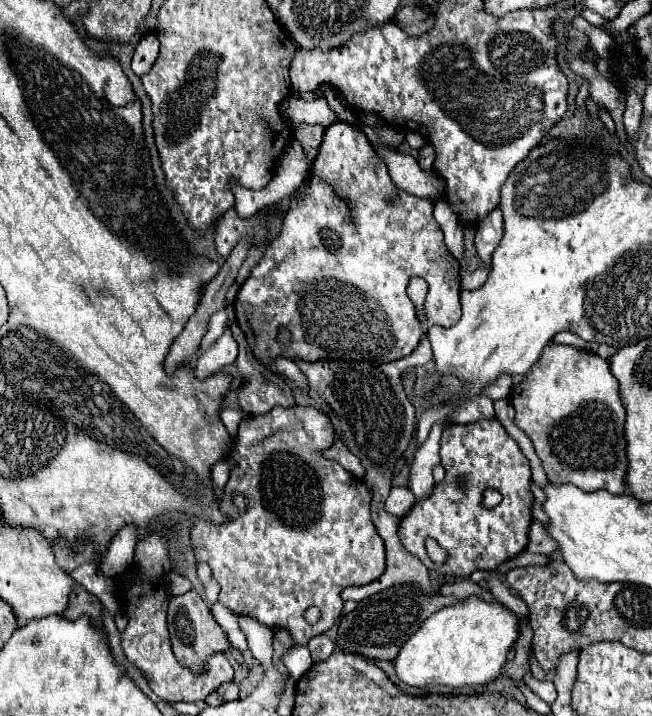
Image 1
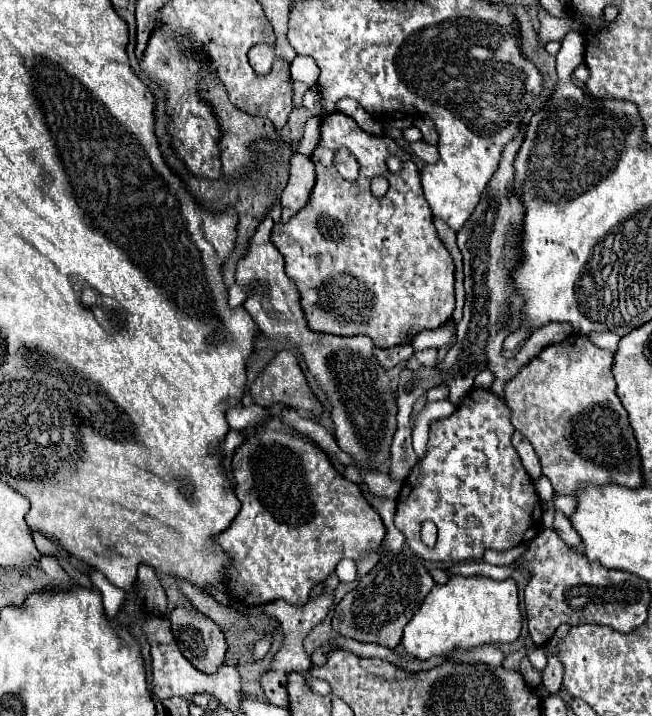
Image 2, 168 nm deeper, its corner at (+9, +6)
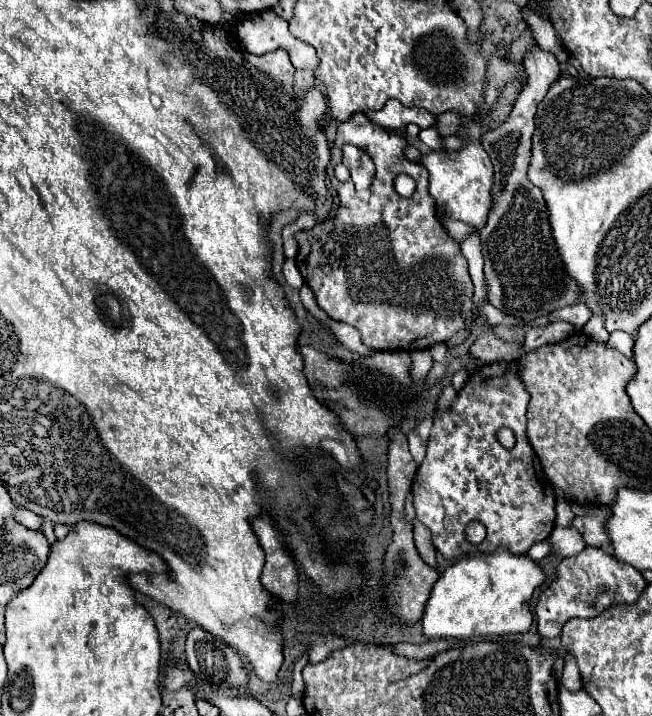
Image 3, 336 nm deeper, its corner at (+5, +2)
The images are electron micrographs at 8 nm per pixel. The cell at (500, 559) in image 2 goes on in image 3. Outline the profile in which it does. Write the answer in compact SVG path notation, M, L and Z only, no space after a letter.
M544 539L544 541L540 541L540 543L536 543L536 545L530 547L528 557L532 557L534 561L540 561L540 559L544 559L546 555L550 555L550 551L552 551L552 545L550 545L548 539Z

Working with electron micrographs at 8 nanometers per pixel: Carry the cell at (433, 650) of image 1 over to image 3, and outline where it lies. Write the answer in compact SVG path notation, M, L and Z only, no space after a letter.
M498 547L492 553L464 557L450 565L436 581L426 603L422 629L426 637L474 637L524 633L532 625L530 599L536 587L546 581L542 567L528 555L514 555Z

